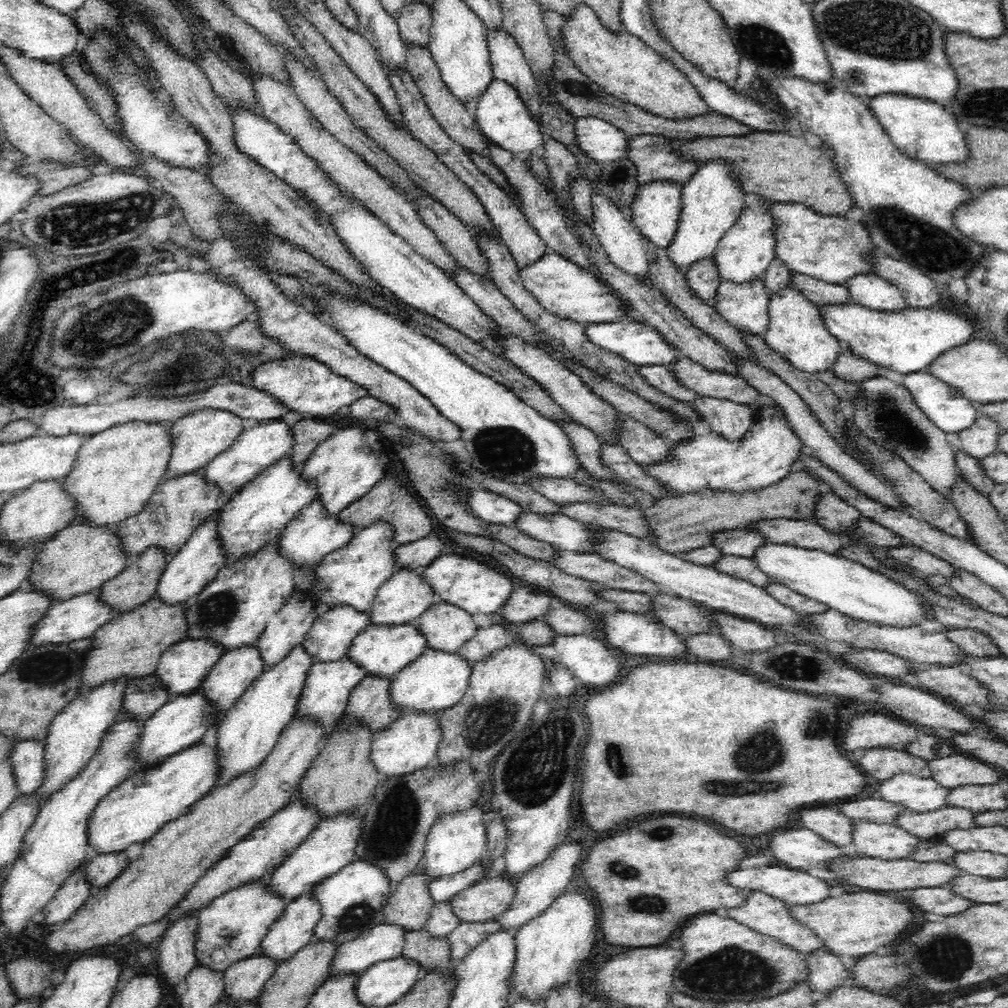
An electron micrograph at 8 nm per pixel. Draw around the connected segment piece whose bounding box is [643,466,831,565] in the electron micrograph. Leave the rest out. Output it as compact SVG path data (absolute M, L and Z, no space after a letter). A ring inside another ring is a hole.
M804 466L797 467L779 482L760 488L704 488L700 491L680 492L656 499L643 511L648 522L657 530L657 537L652 538L654 542L668 552L683 553L685 558L696 564L714 565L722 555L726 555L721 546L713 544L719 532L752 529L762 521L774 519L814 519L825 492L831 492L829 483Z

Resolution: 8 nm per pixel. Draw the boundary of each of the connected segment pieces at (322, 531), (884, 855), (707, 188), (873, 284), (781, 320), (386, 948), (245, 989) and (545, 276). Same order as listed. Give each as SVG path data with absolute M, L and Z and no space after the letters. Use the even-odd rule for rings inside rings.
M321 496L311 500L298 514L287 524L281 536L281 547L285 554L289 554L296 566L321 562L323 558L333 550L342 548L348 544L360 530L355 522L348 522L339 517L339 513L328 512Z
M857 821L853 842L859 857L888 859L913 858L913 854L925 841L910 834L897 824Z
M712 158L684 183L684 208L678 226L678 234L670 248L670 259L687 267L700 258L715 255L720 240L732 227L740 211L744 209L744 198L748 196L742 187L741 168L727 158Z
M877 274L856 276L846 285L857 305L882 312L906 309L907 298L899 287Z
M793 282L771 294L769 326L764 333L764 339L770 343L770 347L786 356L794 366L806 372L816 373L822 368L833 366L844 347L843 342L828 331L821 308L820 304L814 302Z
M387 920L374 926L366 926L358 932L358 936L339 944L340 950L330 974L338 974L342 970L357 970L363 973L377 962L403 955L406 933L403 924Z
M260 949L251 956L242 958L225 968L225 994L233 998L259 996L266 981L274 974L278 959L272 953Z
M556 251L549 252L548 256L544 256L532 268L522 270L522 279L525 287L533 292L550 312L564 318L590 324L623 321L637 315L633 304L625 299L625 295L610 286L602 276L598 277L594 271L566 259Z

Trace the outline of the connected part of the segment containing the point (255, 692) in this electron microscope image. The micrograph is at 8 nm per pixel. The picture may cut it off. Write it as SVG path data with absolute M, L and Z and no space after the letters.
M303 642L294 644L278 662L266 666L258 679L240 696L224 714L217 727L218 749L223 753L221 760L222 784L234 778L238 772L260 764L274 747L284 724L291 722L302 698L306 678L315 663L315 656Z

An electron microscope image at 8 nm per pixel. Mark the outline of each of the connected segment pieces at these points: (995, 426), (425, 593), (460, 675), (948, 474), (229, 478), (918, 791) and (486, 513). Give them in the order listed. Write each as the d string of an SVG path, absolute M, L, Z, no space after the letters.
M980 414L972 428L959 433L960 447L968 454L983 459L985 456L1000 451L999 438L1004 432L993 416Z
M411 566L396 568L394 574L378 589L376 598L370 608L372 623L400 624L400 622L416 621L430 605L442 601L443 598L426 580L423 572L424 568L412 568Z
M425 648L422 654L407 664L394 678L394 701L398 701L404 712L416 709L448 709L457 704L469 688L470 678L474 670L474 662L462 656L461 653L438 650L437 648Z
M874 377L861 381L864 398L853 402L853 421L857 428L872 436L876 442L893 448L905 457L928 483L944 495L959 474L955 452L946 441L946 433L938 428L929 416L915 403L912 393L904 386L886 377Z
M288 417L270 418L258 421L250 430L242 430L228 448L222 450L205 466L206 479L218 484L225 497L237 493L246 482L253 480L274 460L291 452L295 443L291 424L292 420Z
M898 773L880 782L879 786L881 798L900 803L916 812L933 812L950 806L951 790L933 776L922 777L910 773Z
M478 490L470 500L472 510L486 522L506 526L516 525L522 518L525 508L518 501L498 492Z

